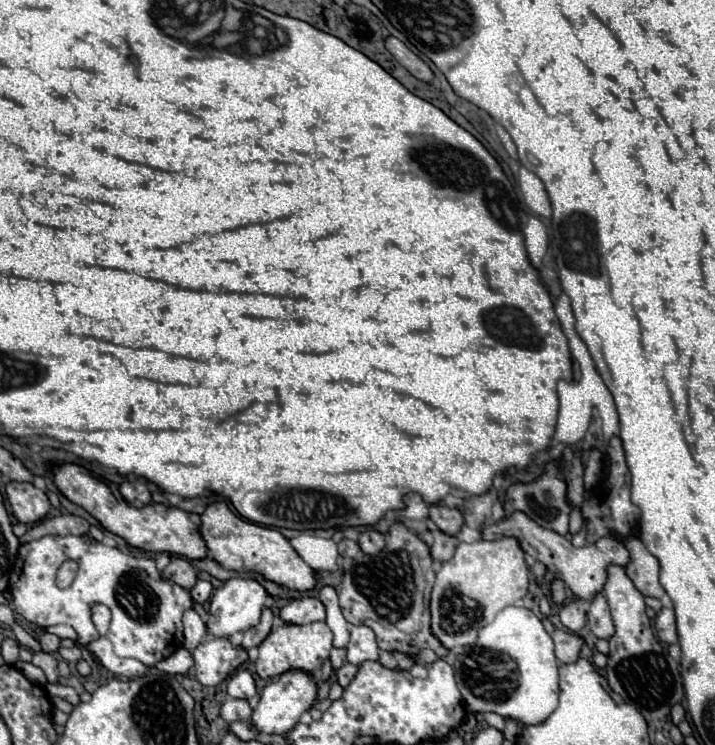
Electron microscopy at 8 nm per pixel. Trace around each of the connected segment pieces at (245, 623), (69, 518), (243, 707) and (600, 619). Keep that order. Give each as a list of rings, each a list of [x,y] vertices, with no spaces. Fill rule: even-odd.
[[[235,577],[235,579],[225,581],[223,587],[219,587],[213,593],[213,599],[209,603],[209,611],[211,611],[211,619],[207,621],[209,637],[231,637],[237,631],[247,631],[249,627],[257,625],[261,619],[265,599],[267,599],[267,591],[255,579]]]
[[[57,515],[39,521],[37,525],[29,527],[29,531],[21,537],[21,543],[29,543],[33,539],[41,539],[45,535],[87,535],[89,523],[77,515]]]
[[[229,697],[223,707],[221,707],[221,717],[227,721],[227,723],[233,723],[233,721],[247,721],[253,713],[253,707],[249,705],[249,701],[245,699],[233,699]]]
[[[597,593],[591,601],[589,601],[589,611],[587,611],[587,619],[589,619],[589,627],[591,631],[601,637],[601,639],[609,639],[613,635],[613,621],[611,621],[611,613],[609,613],[609,605],[603,593]]]

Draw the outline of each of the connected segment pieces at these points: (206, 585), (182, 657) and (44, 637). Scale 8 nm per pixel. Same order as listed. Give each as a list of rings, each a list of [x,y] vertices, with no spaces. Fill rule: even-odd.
[[[205,579],[197,581],[197,585],[191,589],[191,597],[195,603],[205,603],[211,597],[211,593],[213,593],[213,585]]]
[[[181,647],[181,649],[177,649],[177,653],[167,657],[165,661],[157,663],[157,669],[165,671],[165,673],[171,673],[171,675],[179,675],[179,673],[191,673],[193,665],[195,665],[195,661],[193,661],[191,651]]]
[[[43,631],[43,633],[39,635],[39,643],[41,643],[41,647],[43,647],[45,653],[57,653],[61,639],[59,639],[57,635],[51,635],[51,633],[45,633],[45,631]]]

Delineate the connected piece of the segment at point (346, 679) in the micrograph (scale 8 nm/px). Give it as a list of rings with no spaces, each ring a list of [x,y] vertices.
[[[345,663],[341,669],[337,669],[337,681],[341,687],[347,687],[351,683],[351,679],[355,677],[357,673],[357,665],[351,665],[351,663]]]

